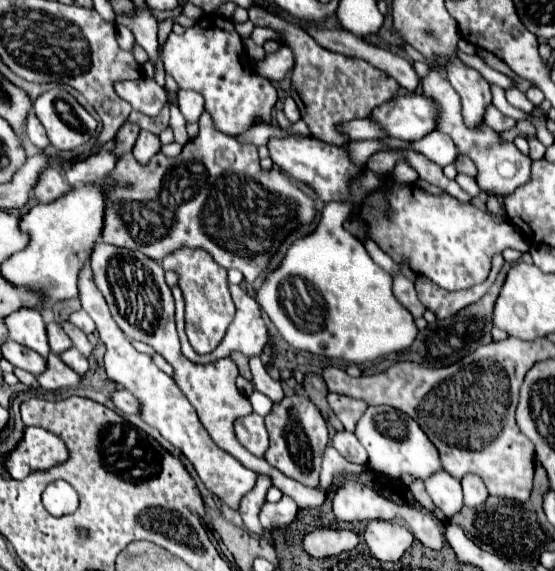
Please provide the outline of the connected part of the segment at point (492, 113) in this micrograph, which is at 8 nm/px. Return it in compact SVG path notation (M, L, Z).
M488 106L486 116L484 116L484 122L486 122L494 132L502 132L502 124L516 124L516 120L502 116L494 106Z

